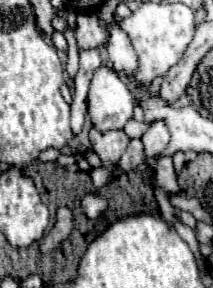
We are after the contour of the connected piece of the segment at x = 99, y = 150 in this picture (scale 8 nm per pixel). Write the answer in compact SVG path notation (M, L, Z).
M92 128L90 130L90 142L92 142L92 150L102 160L102 166L94 168L90 172L90 176L92 176L94 186L102 188L112 178L120 156L128 148L130 138L124 134L124 130L110 130L108 134L100 134L98 130Z

